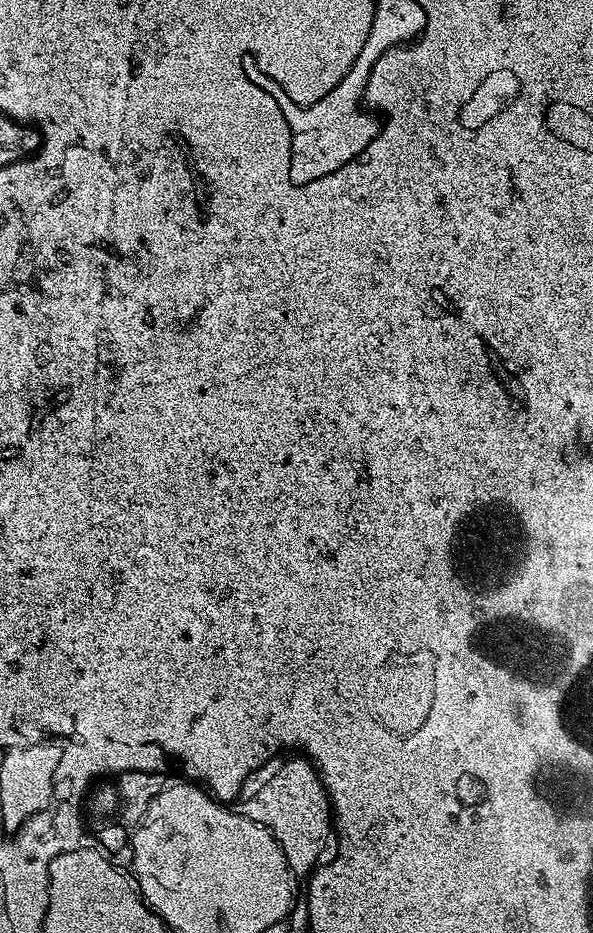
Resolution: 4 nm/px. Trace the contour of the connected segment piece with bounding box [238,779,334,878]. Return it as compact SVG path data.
M265 779L261 783L261 788L253 796L246 797L247 795L245 795L238 804L240 813L246 818L250 818L250 822L258 822L263 828L270 830L270 834L278 842L282 854L286 854L286 862L290 866L293 877L296 878L300 878L300 876L304 876L303 878L311 877L321 867L328 843L331 840L333 843L334 840L334 822L326 822L324 814L318 814L318 816L312 816L312 818L308 818L306 814L300 814L300 816L296 814L298 808L306 810L306 806L304 806L306 802L308 804L322 804L320 802L322 800L320 791L322 791L322 794L328 794L325 789L314 788L314 794L310 792L310 796L286 798L286 796L292 796L292 794L288 794L288 786L274 786L269 780Z

